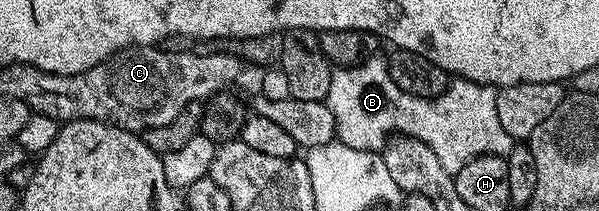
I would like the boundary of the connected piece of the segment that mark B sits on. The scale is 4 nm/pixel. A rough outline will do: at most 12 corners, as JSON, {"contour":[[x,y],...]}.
{"contour":[[387,58],[335,68],[325,102],[341,144],[420,139],[444,171],[515,139],[497,88],[458,85],[454,113],[418,105]]}

